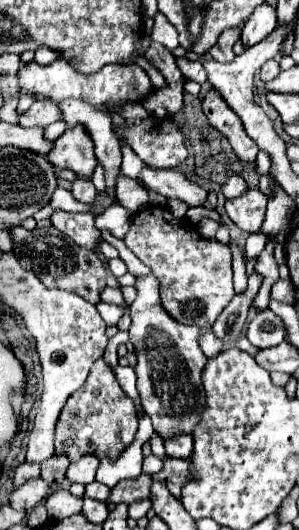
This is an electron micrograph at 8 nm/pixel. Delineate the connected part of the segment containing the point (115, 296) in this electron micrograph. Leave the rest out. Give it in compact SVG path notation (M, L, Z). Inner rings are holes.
M105 287L105 291L101 291L101 299L103 299L105 303L115 303L115 305L119 305L119 307L125 305L121 291L119 291L119 289L113 289L113 287Z

